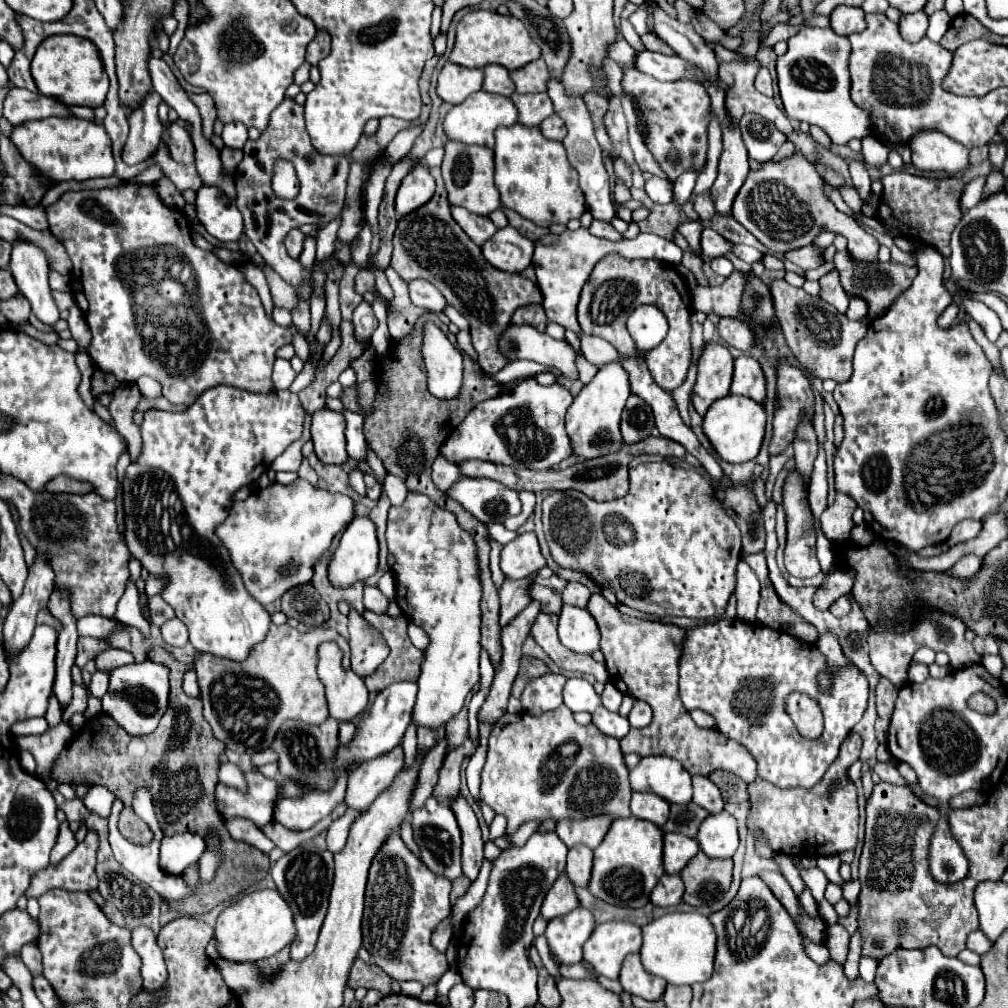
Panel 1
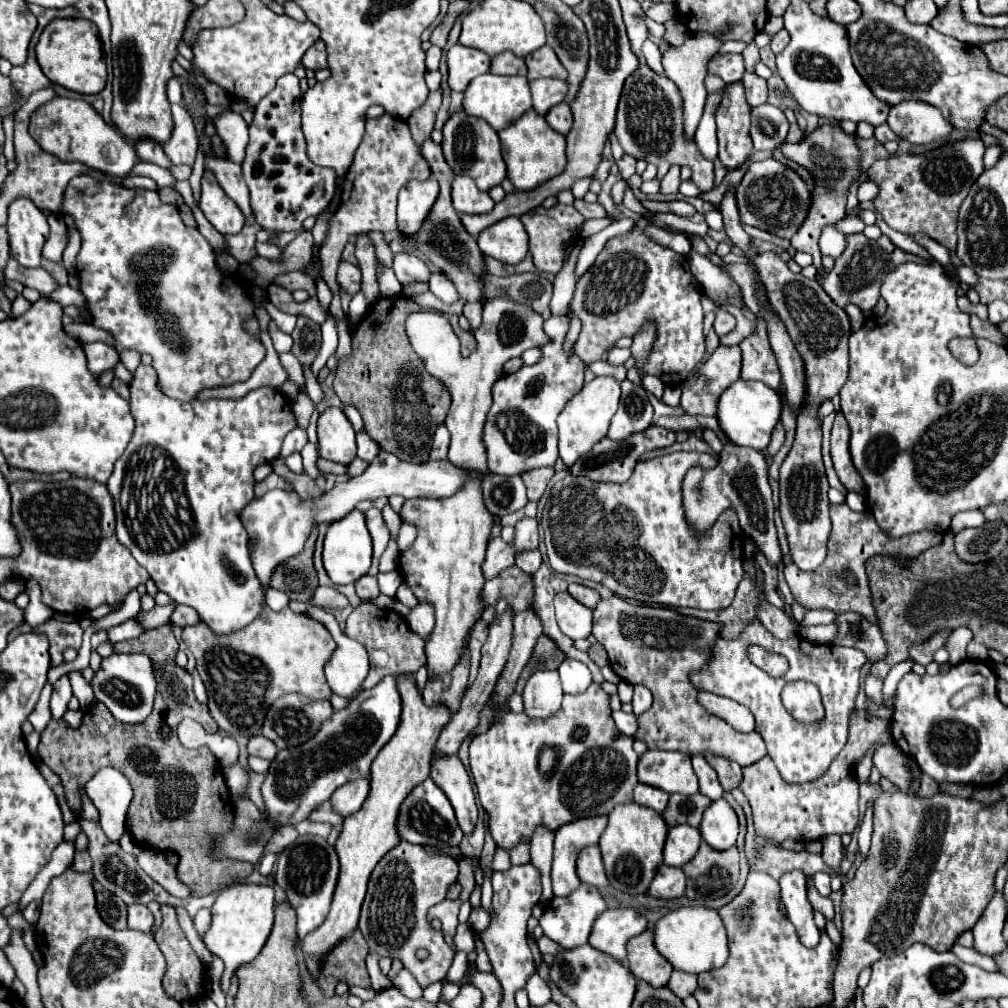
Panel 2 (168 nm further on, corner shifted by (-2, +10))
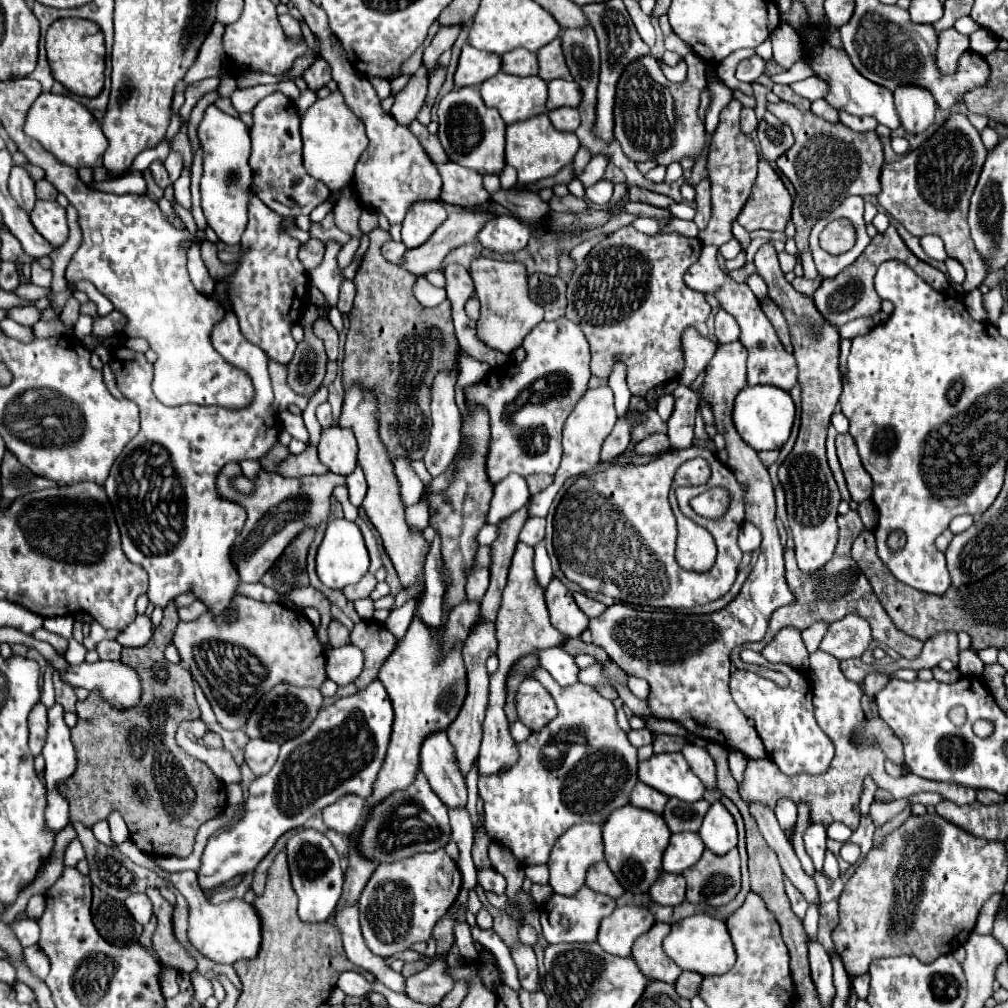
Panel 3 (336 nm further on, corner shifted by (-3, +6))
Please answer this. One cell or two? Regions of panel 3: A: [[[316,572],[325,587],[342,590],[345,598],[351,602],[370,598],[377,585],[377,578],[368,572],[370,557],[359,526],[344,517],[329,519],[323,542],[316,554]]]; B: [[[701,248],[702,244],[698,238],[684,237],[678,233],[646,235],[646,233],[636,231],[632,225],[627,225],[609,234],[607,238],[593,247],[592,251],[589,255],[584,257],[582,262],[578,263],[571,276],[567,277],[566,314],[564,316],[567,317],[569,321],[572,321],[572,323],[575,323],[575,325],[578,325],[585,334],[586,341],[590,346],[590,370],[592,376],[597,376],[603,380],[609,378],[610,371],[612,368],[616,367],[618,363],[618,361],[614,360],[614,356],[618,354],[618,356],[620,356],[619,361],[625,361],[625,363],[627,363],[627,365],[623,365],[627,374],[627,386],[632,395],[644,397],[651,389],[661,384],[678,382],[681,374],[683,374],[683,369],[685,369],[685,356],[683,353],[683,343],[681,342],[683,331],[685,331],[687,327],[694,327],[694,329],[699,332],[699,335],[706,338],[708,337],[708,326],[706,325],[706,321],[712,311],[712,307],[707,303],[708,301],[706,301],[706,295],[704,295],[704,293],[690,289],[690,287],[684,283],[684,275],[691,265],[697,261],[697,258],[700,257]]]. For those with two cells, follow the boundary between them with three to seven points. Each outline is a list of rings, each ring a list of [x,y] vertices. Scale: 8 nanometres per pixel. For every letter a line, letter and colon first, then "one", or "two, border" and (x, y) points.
A: two, border (368, 572), (358, 581), (348, 584), (342, 590)
B: one

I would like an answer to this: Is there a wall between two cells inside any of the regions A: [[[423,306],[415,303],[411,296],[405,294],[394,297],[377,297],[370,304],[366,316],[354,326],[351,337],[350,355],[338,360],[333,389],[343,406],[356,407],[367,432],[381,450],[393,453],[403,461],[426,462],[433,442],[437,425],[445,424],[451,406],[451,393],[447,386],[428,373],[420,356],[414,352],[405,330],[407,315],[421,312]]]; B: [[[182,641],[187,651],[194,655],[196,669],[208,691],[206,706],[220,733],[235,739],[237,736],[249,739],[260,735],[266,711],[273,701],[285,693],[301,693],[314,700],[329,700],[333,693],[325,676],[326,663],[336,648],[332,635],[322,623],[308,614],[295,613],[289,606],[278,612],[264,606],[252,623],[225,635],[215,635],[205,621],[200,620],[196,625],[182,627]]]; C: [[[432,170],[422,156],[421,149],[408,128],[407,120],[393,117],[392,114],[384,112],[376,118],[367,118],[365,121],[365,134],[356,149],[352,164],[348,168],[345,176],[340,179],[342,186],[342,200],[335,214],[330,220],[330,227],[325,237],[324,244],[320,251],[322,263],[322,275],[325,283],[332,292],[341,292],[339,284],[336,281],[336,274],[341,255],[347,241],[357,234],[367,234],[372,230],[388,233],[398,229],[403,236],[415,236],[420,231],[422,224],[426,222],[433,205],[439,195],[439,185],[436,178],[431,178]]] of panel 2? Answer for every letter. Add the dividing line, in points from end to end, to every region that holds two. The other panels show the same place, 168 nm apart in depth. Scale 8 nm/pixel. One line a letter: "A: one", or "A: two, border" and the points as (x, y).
A: one
B: one
C: two, border (430, 178), (424, 180), (412, 179), (398, 192), (396, 198), (397, 228)

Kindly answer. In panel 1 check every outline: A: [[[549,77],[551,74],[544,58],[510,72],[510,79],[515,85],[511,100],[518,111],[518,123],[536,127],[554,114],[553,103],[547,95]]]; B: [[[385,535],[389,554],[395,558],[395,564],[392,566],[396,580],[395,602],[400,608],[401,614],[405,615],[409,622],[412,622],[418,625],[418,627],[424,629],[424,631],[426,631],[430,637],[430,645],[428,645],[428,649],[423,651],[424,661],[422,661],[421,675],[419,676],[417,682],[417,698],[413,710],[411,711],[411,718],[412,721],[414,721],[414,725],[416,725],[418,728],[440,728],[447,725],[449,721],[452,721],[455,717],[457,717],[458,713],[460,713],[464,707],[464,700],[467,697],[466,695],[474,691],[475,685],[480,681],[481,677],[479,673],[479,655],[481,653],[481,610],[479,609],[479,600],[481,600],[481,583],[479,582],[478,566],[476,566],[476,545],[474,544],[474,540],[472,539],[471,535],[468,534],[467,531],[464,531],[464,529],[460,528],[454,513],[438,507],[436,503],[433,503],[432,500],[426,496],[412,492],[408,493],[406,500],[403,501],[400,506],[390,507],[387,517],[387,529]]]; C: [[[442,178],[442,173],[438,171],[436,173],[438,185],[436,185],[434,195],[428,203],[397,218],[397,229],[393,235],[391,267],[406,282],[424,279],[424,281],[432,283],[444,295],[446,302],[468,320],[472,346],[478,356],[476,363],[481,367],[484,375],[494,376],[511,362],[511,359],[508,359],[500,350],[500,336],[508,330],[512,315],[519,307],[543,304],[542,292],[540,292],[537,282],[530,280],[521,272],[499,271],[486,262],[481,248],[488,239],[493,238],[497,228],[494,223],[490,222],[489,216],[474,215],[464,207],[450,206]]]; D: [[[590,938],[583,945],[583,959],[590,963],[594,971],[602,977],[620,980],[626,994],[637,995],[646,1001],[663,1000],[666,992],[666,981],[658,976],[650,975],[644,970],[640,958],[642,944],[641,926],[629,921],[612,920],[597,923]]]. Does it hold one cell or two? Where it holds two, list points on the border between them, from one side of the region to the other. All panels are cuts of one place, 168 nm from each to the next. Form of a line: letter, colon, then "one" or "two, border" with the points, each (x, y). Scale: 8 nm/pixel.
A: two, border (514, 92), (530, 93), (546, 92)
B: one
C: two, border (451, 206), (450, 212), (453, 220), (475, 244), (481, 247)
D: two, border (638, 953), (630, 953), (622, 961), (619, 978)

